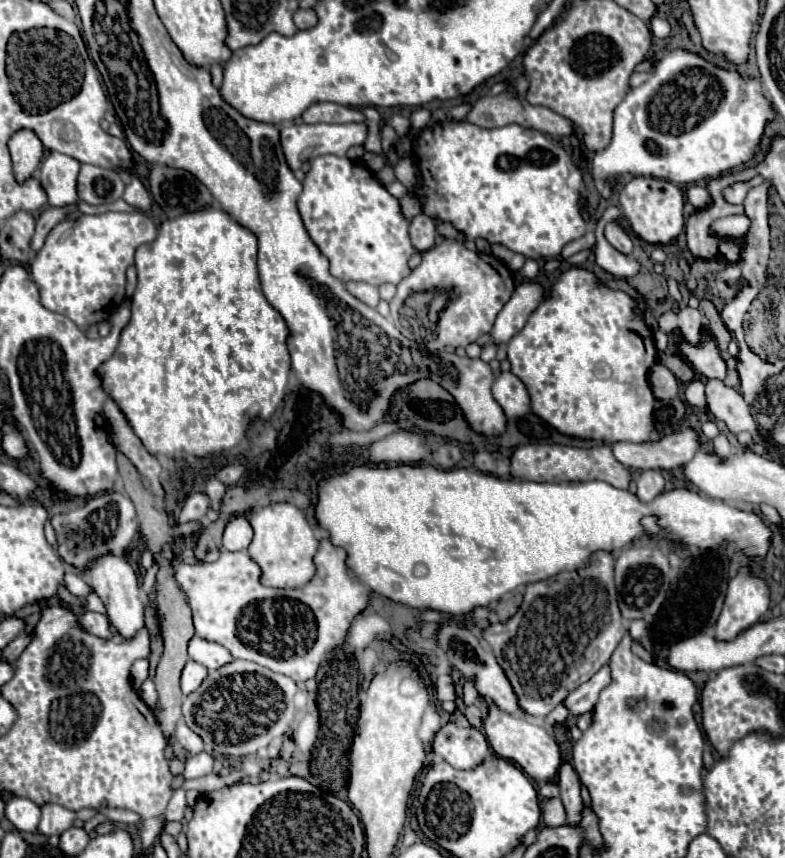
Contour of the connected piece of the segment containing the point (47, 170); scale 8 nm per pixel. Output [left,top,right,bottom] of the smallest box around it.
[39,151,81,207]

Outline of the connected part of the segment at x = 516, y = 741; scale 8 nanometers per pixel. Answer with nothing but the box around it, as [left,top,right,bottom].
[483,707,563,781]

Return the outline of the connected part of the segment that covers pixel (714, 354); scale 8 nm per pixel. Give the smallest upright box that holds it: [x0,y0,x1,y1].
[681,335,727,379]

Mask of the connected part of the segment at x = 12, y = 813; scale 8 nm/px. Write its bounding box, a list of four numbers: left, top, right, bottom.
[5,797,41,833]

